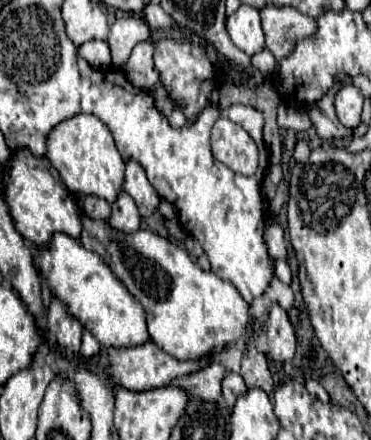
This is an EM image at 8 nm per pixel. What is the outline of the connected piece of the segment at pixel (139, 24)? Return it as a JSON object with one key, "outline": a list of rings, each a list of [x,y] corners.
{"outline":[[[141,16],[115,20],[109,32],[109,38],[107,38],[109,48],[111,48],[111,66],[123,68],[133,46],[149,38],[151,38],[149,26]]]}

